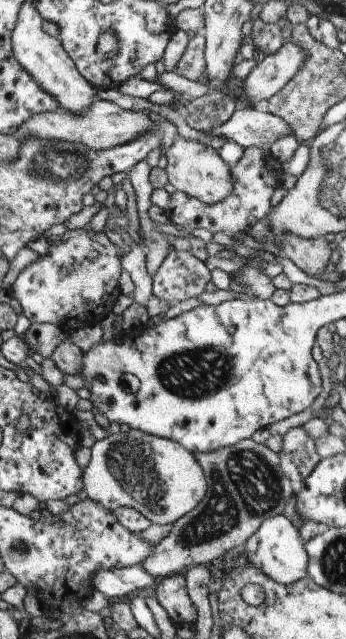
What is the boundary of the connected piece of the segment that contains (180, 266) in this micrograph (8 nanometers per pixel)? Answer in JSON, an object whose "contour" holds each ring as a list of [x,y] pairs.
{"contour":[[[168,252],[166,260],[154,276],[154,293],[172,306],[182,300],[197,298],[207,290],[210,270],[190,252]]]}

